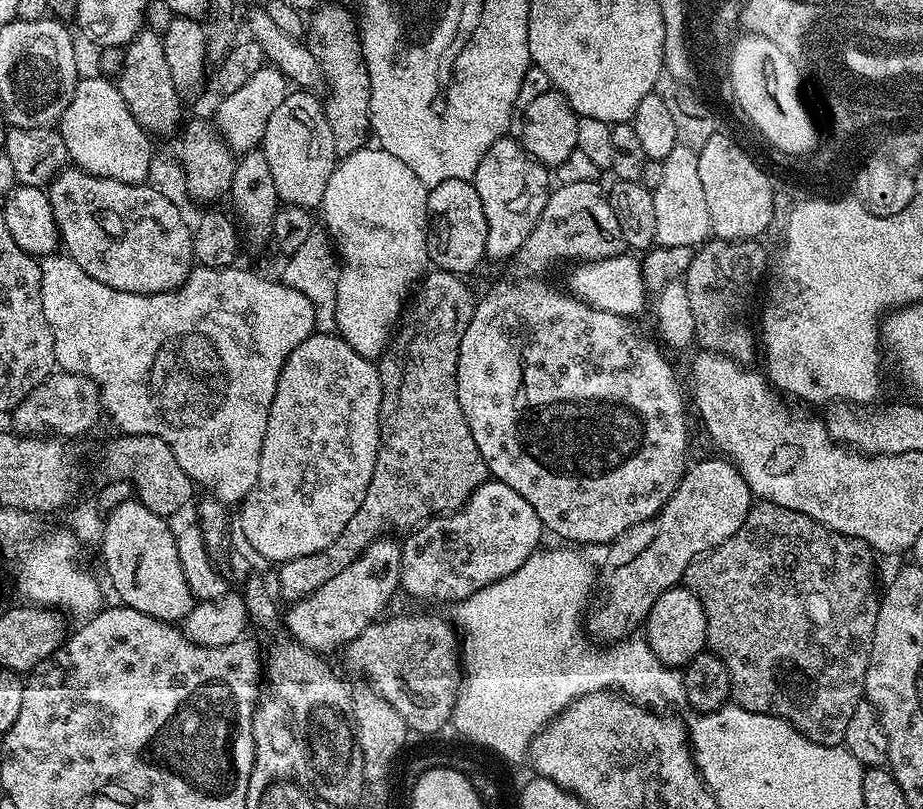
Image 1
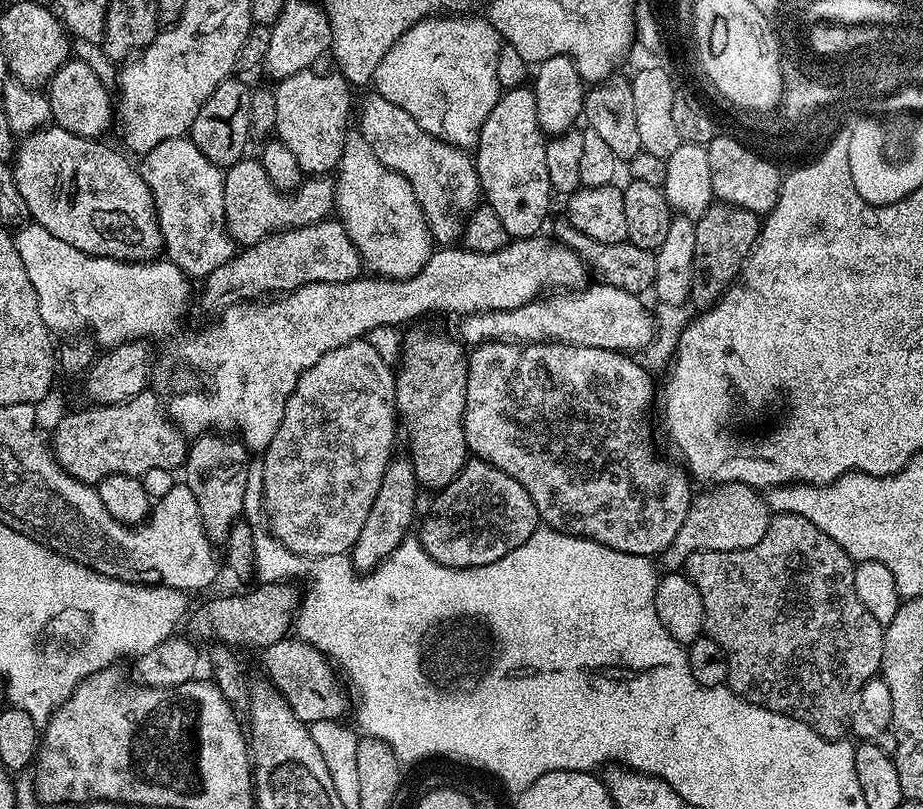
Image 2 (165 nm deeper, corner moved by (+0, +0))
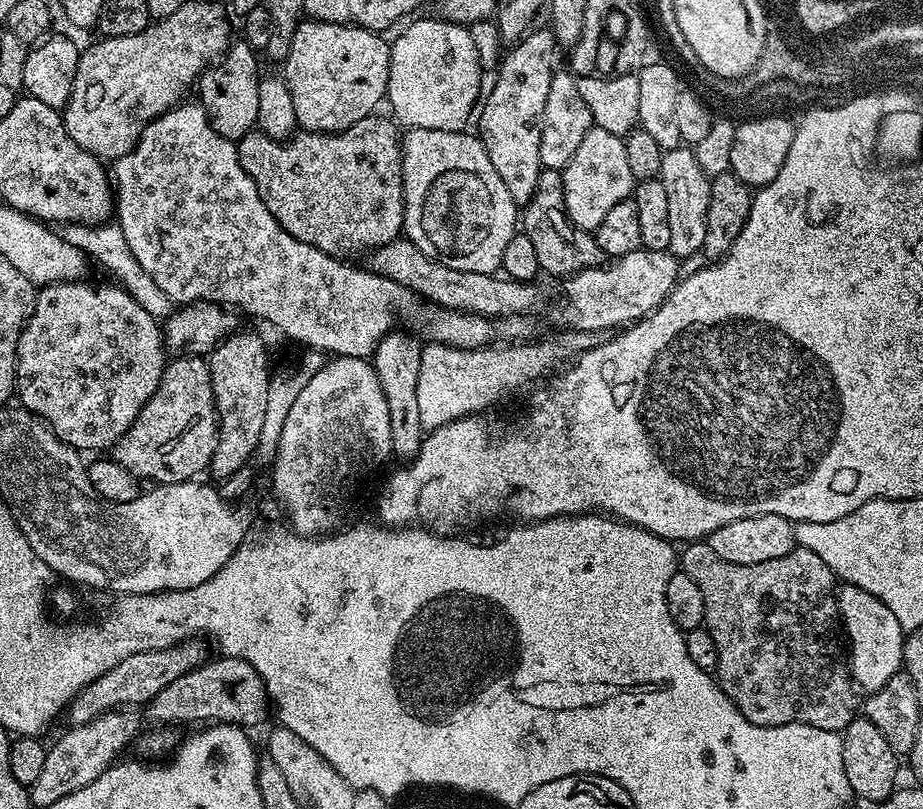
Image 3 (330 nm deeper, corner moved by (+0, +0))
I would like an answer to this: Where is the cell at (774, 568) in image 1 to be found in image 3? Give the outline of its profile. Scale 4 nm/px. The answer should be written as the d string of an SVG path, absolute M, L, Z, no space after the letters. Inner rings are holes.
M688 542L683 545L684 553L679 553L679 567L698 585L702 590L702 602L706 602L704 611L703 627L708 629L710 638L714 638L714 646L718 646L718 662L714 669L714 679L720 685L721 690L728 695L730 702L738 706L738 710L754 726L782 726L783 724L809 724L818 726L818 730L830 730L831 732L843 733L844 727L857 719L858 700L856 704L857 685L852 679L852 669L849 661L840 653L840 640L836 637L838 632L838 609L836 606L836 593L838 581L836 575L814 554L814 550L806 550L795 547L790 554L782 554L782 558L770 558L766 562L754 562L753 564L739 564L738 562L726 562L726 558L718 558L714 550L707 542Z

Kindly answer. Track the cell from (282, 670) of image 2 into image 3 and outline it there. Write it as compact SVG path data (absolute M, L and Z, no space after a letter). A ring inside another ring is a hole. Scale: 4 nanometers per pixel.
M220 656L182 674L182 678L174 678L170 686L158 690L156 697L148 701L146 711L156 726L199 725L201 722L249 726L260 724L270 716L270 701L258 670L254 670L250 662Z

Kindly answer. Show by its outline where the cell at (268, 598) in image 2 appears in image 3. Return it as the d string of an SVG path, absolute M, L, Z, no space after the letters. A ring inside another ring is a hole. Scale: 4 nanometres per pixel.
M193 638L182 640L169 648L142 650L142 654L130 654L130 658L122 658L118 666L106 670L106 674L90 682L90 686L86 686L73 698L66 709L66 717L68 716L69 720L67 723L72 726L85 724L104 712L136 706L132 704L147 705L148 701L156 697L158 690L170 686L174 678L182 678L182 674L202 666L210 656L207 647L209 648L209 645L203 639Z

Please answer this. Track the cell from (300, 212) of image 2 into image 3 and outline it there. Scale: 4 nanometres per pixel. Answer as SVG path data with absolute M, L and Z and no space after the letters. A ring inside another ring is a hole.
M373 114L354 122L341 132L297 131L286 140L275 140L264 132L253 130L235 141L242 170L250 174L266 210L296 240L320 248L328 256L354 258L374 248L386 246L404 231L404 187L400 165L401 133L387 115Z

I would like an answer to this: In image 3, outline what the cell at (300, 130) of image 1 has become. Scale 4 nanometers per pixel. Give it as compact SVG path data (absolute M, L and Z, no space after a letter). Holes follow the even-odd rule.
M304 18L297 23L294 30L294 42L290 42L290 54L282 61L282 77L288 84L290 97L294 102L294 114L296 115L297 125L306 132L341 132L354 122L362 122L362 118L373 115L377 111L379 104L385 103L388 95L388 78L390 76L390 44L383 35L371 32L368 28L360 28L356 24L335 24L334 22L322 22L311 18Z

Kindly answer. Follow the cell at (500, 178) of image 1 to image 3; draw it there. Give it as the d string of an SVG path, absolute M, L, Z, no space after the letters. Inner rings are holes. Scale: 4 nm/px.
M544 26L537 32L532 30L521 36L503 53L500 66L494 73L496 81L489 92L487 89L478 112L480 140L486 154L490 154L490 162L494 162L494 170L498 170L498 178L502 178L506 190L510 190L510 198L514 198L517 206L527 204L538 186L541 169L538 154L539 122L546 106L546 94L550 94L554 71L552 63L556 60L556 52L558 45L552 37L551 27Z

